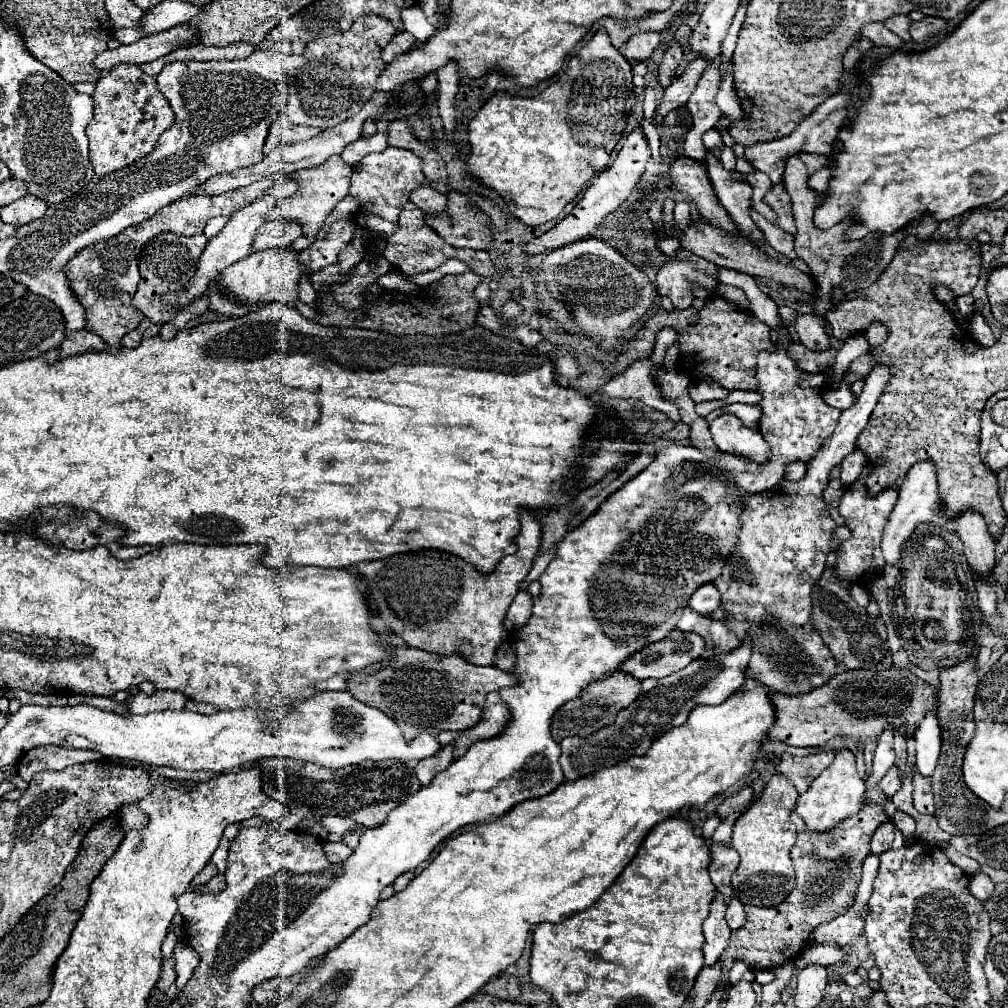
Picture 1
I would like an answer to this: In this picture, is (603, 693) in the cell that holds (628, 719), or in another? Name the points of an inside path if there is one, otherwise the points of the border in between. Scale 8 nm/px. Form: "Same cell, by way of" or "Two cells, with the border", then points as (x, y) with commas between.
Two cells, with the border (600, 730), (613, 724), (614, 719), (617, 719), (617, 714), (620, 714), (625, 708), (628, 708), (635, 702), (639, 696), (642, 696)

